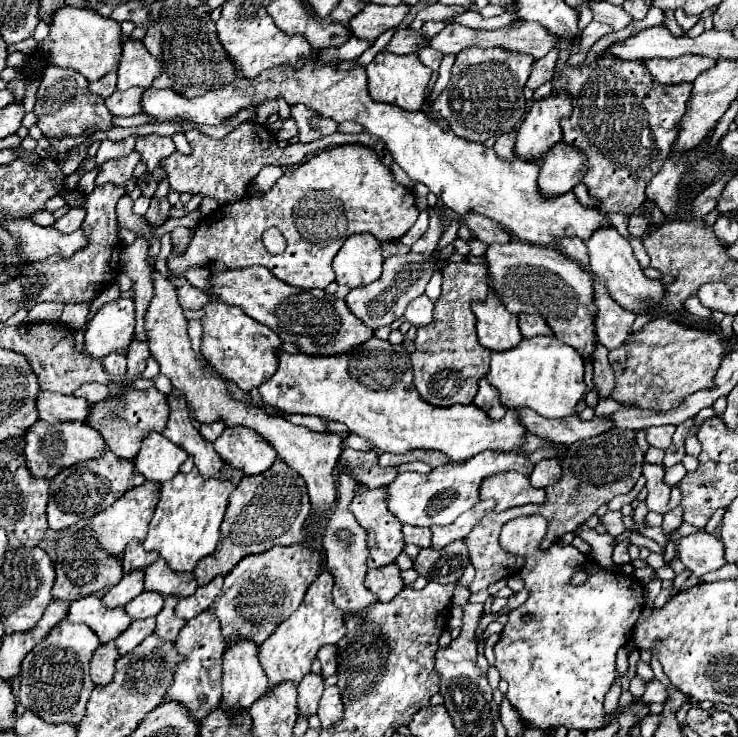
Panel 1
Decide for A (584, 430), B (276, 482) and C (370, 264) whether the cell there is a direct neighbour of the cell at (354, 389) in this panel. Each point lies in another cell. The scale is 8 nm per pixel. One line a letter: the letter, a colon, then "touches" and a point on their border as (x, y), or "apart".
A: touches (522, 422)
B: apart
C: apart

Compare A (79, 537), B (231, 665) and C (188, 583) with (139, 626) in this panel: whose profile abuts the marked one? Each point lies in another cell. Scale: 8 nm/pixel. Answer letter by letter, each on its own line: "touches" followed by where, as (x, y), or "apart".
A: apart
B: apart
C: apart

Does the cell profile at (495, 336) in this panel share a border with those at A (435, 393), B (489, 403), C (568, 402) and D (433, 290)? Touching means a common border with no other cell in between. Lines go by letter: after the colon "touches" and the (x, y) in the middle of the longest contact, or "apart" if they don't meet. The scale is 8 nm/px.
A: touches (475, 322)
B: apart
C: touches (508, 349)
D: apart

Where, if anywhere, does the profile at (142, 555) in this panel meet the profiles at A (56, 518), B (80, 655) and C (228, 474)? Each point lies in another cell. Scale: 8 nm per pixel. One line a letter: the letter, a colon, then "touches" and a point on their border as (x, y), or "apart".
A: apart
B: apart
C: touches (150, 550)

